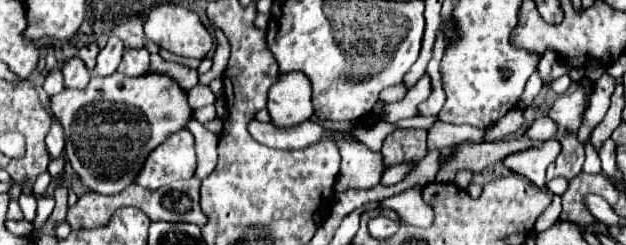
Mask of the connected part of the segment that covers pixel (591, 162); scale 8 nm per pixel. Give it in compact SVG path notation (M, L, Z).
M590 141L586 143L586 161L584 161L584 165L582 165L582 171L584 171L584 173L590 173L590 175L602 173L602 169L600 169L600 157L598 157L598 153L594 151L594 147L590 145Z

